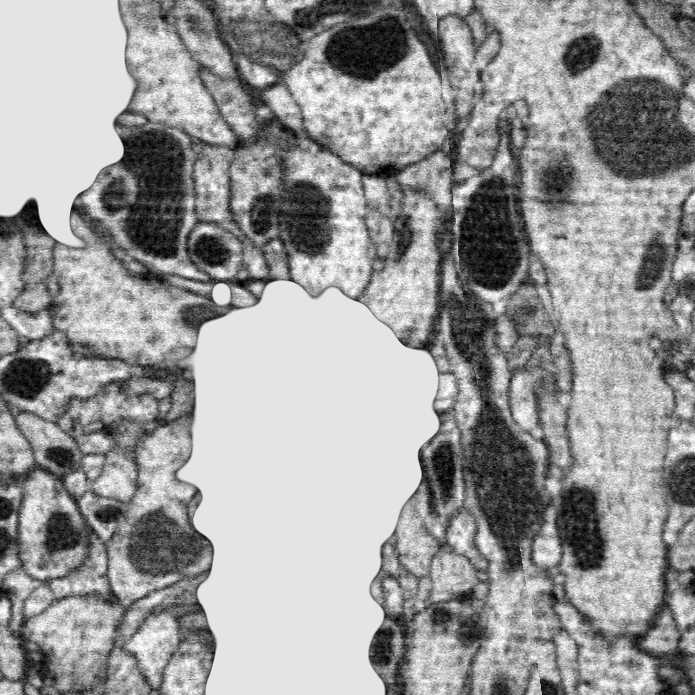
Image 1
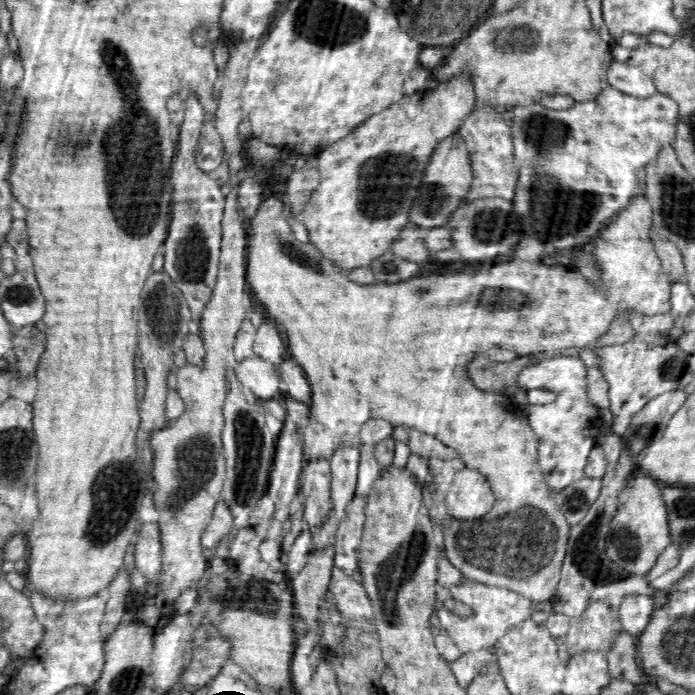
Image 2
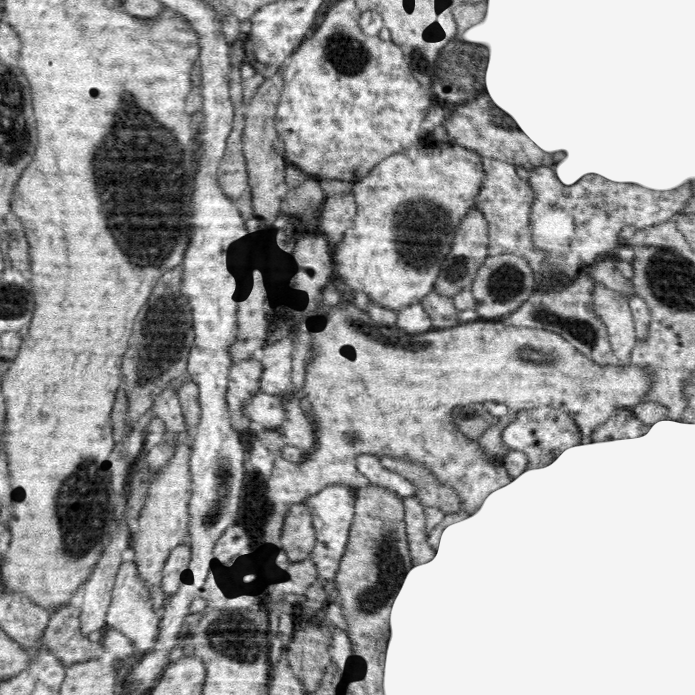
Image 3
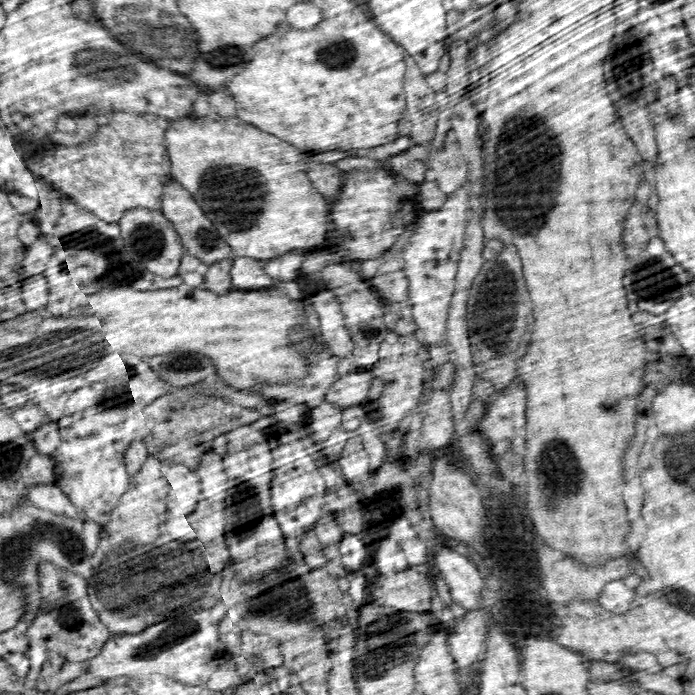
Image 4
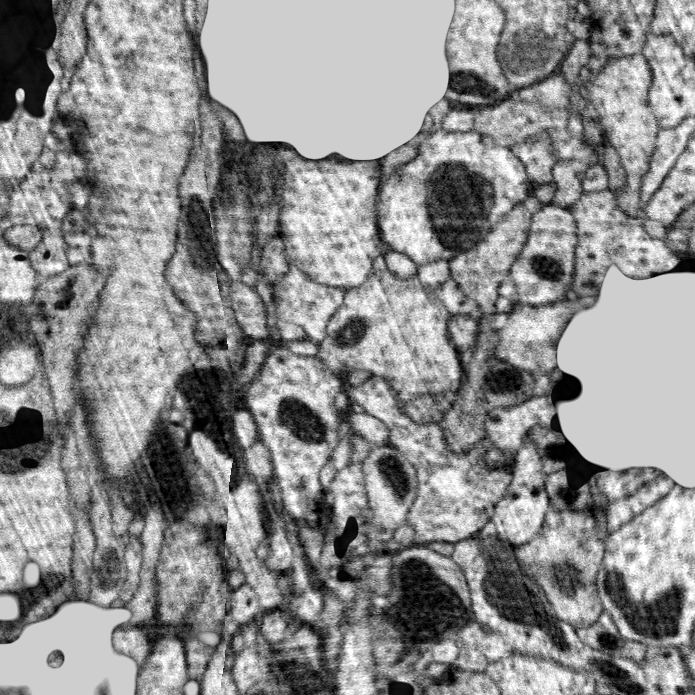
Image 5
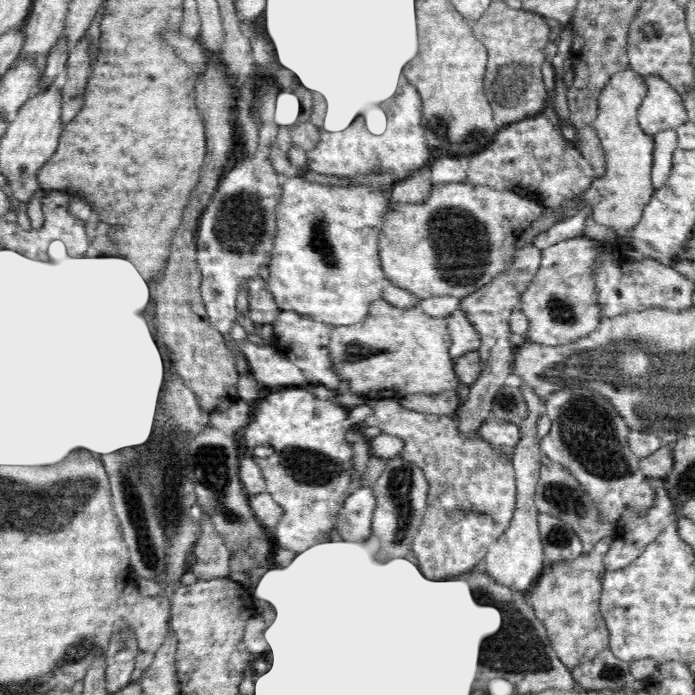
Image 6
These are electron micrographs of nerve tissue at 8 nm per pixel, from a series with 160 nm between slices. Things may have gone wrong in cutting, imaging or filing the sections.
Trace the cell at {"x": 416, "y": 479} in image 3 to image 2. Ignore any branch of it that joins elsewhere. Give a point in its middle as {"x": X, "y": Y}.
{"x": 421, "y": 444}

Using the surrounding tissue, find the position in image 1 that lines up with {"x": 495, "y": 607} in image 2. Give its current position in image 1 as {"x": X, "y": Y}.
{"x": 181, "y": 605}

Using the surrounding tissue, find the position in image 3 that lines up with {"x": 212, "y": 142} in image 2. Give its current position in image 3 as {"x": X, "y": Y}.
{"x": 238, "y": 167}

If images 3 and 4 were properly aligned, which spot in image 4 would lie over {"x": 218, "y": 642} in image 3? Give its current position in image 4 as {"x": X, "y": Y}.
{"x": 410, "y": 644}

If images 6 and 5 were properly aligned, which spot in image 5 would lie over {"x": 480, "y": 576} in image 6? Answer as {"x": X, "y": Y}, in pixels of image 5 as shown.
{"x": 489, "y": 530}

